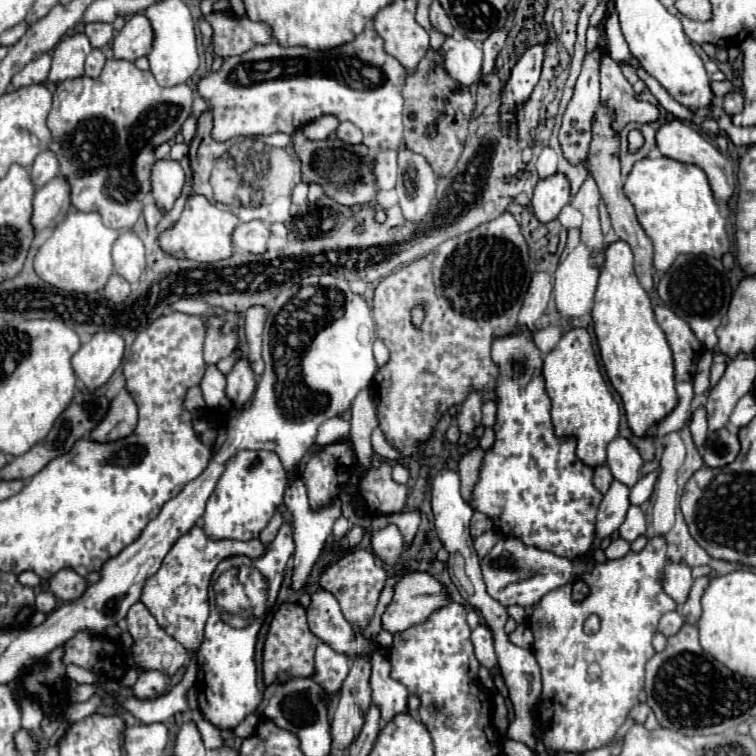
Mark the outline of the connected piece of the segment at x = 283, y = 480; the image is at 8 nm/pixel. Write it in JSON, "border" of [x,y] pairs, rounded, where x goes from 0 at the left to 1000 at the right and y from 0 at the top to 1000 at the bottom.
{"border":[[[320,595],[302,614],[280,651],[270,677],[270,704],[278,714],[333,714],[352,698],[365,672],[373,667],[373,656],[381,640],[381,624],[376,622],[365,598],[357,595]]]}

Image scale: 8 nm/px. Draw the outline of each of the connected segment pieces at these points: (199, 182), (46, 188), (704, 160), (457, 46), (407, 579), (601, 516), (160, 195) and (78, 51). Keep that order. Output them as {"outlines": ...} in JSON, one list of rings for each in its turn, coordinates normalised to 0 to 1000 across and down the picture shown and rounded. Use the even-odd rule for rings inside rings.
{"outlines":[[[[272,146],[262,156],[262,175],[259,175],[259,183],[251,190],[249,209],[251,209],[251,220],[257,225],[257,254],[267,257],[278,267],[283,267],[280,246],[278,246],[278,228],[283,222],[283,214],[299,198],[304,198],[307,190],[304,188],[288,190],[286,185],[280,185],[278,169],[280,169],[280,151],[278,151],[278,146]]],[[[74,233],[48,251],[42,283],[48,307],[56,302],[71,302],[90,283],[90,278],[93,278],[93,243],[85,233]]],[[[889,159],[884,164],[878,164],[870,175],[868,175],[868,188],[870,188],[870,198],[897,214],[907,214],[907,217],[921,217],[923,222],[929,222],[937,233],[939,249],[944,254],[944,262],[950,267],[963,267],[971,257],[971,220],[968,214],[955,206],[931,180],[926,180],[915,167],[910,167],[902,159]]],[[[590,50],[590,56],[582,63],[582,71],[587,71],[587,90],[598,106],[603,106],[611,114],[624,114],[635,106],[635,90],[638,90],[638,63],[635,58],[611,50]]],[[[542,757],[521,772],[519,796],[505,812],[505,831],[516,839],[561,823],[579,802],[593,796],[593,783],[569,759]]],[[[810,635],[807,648],[799,653],[796,667],[794,667],[794,675],[791,675],[788,717],[786,717],[783,728],[794,722],[794,714],[796,712],[807,709],[823,693],[823,685],[828,683],[828,675],[833,672],[831,653],[833,653],[833,646],[828,640],[817,638],[817,635]]],[[[209,212],[201,222],[201,259],[212,278],[228,278],[243,249],[243,225],[230,212]]],[[[93,45],[77,56],[69,69],[69,93],[63,106],[79,111],[93,103],[106,103],[111,98],[111,79],[119,71],[122,61],[114,45]]]]}

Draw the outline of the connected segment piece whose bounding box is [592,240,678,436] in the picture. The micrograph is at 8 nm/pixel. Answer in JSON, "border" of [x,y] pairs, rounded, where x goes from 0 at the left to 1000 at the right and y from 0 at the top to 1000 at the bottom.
{"border":[[[815,317],[802,325],[783,421],[794,471],[810,511],[823,526],[831,563],[841,577],[854,577],[860,566],[881,553],[897,532],[892,476],[881,444],[865,423],[862,399],[844,376],[836,349],[836,331],[825,317]]]}

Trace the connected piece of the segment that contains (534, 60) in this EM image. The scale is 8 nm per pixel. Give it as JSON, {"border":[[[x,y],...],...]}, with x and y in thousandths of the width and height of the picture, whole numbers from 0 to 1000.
{"border":[[[704,61],[677,87],[675,101],[661,122],[661,130],[664,130],[661,159],[664,159],[664,164],[683,164],[685,156],[680,151],[680,143],[696,138],[696,132],[701,130],[701,124],[714,103],[717,77],[720,77],[720,61]]]}

